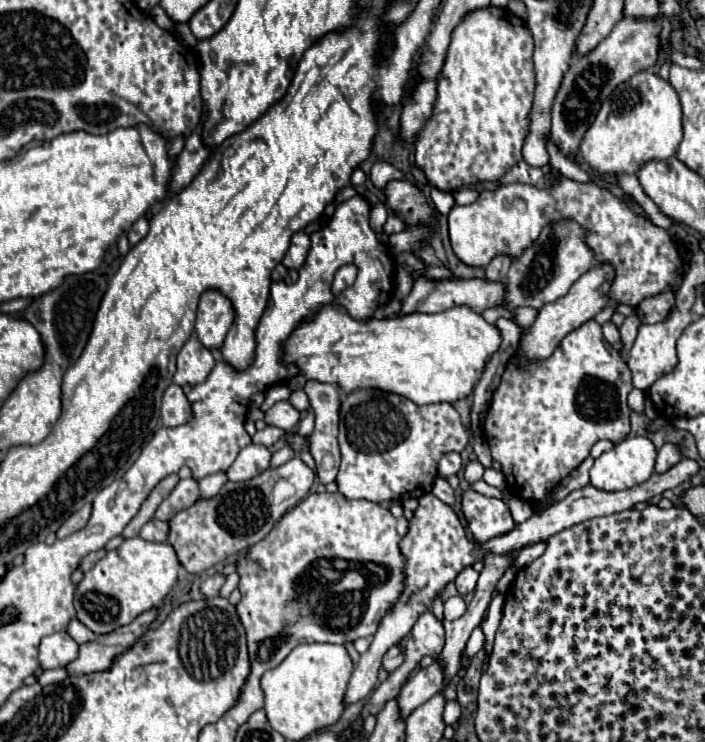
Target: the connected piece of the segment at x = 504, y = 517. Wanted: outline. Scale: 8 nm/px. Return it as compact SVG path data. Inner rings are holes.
M471 489L463 495L463 515L475 541L503 535L515 525L509 507L501 499L489 499Z

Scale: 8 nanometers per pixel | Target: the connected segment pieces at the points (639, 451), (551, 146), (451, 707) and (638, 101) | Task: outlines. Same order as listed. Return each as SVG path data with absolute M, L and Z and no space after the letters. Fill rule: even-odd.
M627 437L621 443L617 443L611 451L595 459L595 465L591 467L591 485L603 491L623 491L633 485L639 485L647 481L647 477L651 477L655 457L657 449L649 437Z
M547 137L547 151L549 151L549 165L557 171L561 171L565 177L571 177L575 181L593 181L591 173L575 167L555 145L555 141L551 137Z
M449 701L449 703L445 705L445 713L443 713L443 721L445 721L445 725L455 725L457 719L459 719L459 715L461 715L459 703L457 703L457 701Z
M641 71L603 101L595 121L581 139L579 155L597 175L637 173L649 161L671 159L681 139L681 103L675 89L661 77Z

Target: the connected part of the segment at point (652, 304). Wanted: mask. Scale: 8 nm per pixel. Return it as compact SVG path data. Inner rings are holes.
M663 293L663 297L651 297L647 301L643 301L639 315L643 323L659 323L669 315L671 305L675 303L675 293Z

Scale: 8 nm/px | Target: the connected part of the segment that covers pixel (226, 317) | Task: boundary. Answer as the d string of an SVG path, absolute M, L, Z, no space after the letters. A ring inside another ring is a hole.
M219 291L203 293L203 297L199 301L197 323L195 323L199 341L209 351L221 349L233 319L235 319L235 311L227 297L223 297Z

